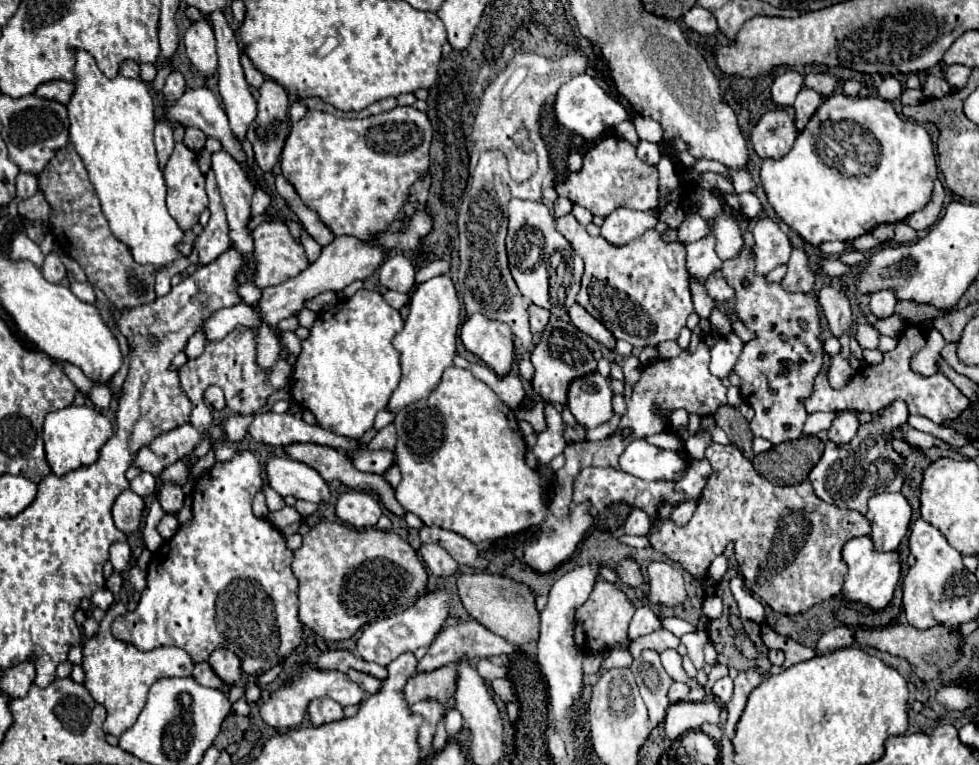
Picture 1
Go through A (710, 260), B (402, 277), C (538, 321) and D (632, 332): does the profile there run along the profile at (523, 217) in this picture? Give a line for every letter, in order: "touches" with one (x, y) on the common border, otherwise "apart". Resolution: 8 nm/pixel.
A: apart
B: apart
C: touches (542, 307)
D: touches (563, 235)

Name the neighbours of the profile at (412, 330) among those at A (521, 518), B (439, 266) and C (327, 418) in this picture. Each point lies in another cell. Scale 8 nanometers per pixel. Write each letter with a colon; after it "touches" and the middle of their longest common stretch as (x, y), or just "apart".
A: touches (429, 394)
B: touches (429, 279)
C: touches (398, 362)

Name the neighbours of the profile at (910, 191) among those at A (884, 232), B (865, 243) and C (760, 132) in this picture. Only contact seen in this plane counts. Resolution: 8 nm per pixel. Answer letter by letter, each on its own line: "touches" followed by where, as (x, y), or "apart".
A: touches (880, 225)
B: touches (861, 235)
C: touches (786, 153)

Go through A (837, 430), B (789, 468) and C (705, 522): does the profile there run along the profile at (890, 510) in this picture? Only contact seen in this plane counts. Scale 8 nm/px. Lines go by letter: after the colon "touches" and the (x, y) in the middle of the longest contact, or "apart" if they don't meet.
A: apart
B: apart
C: touches (869, 524)

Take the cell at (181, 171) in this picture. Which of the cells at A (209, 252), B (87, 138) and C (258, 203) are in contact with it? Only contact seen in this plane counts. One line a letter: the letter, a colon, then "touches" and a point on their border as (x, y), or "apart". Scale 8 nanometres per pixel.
A: touches (205, 192)
B: touches (167, 206)
C: apart

